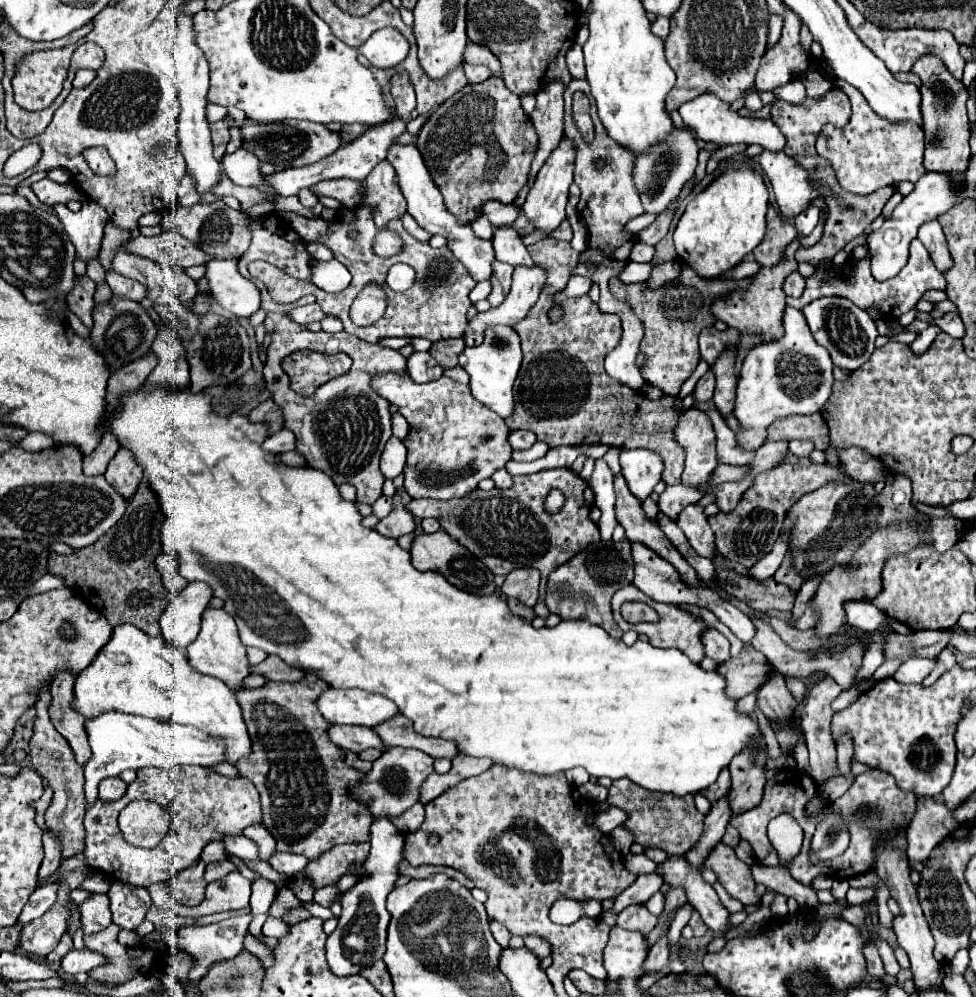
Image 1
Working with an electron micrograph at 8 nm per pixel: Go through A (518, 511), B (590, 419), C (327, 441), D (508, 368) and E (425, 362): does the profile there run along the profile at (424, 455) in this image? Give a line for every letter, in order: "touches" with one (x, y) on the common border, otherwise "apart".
A: touches (444, 499)
B: touches (506, 425)
C: touches (373, 389)
D: touches (483, 403)
E: touches (420, 383)

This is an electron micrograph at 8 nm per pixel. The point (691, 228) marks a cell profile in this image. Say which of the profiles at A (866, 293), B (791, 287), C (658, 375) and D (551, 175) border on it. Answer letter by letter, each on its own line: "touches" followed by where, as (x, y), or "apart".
A: apart
B: apart
C: touches (701, 276)
D: apart

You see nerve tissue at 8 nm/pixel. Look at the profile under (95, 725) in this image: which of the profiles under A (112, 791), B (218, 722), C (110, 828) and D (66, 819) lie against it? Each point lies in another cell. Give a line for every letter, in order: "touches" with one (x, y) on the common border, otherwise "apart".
A: touches (101, 780)
B: touches (167, 720)
C: touches (175, 766)
D: touches (84, 787)

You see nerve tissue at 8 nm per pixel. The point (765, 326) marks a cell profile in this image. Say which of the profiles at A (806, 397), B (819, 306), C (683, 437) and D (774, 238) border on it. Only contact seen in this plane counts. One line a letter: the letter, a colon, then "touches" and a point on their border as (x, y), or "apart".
A: touches (782, 326)
B: apart
C: apart
D: touches (784, 256)

